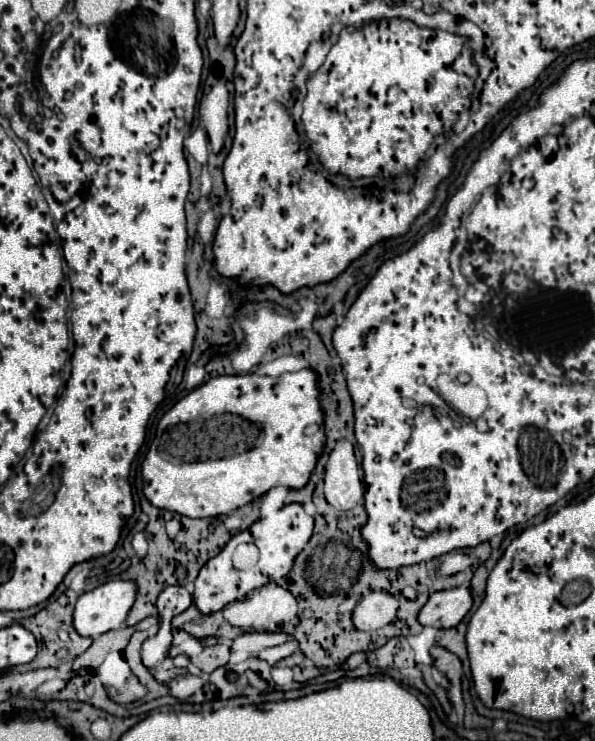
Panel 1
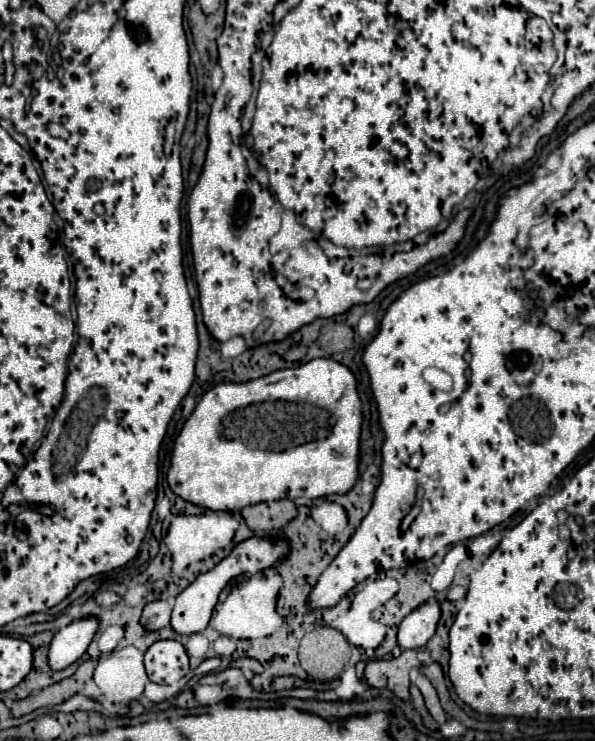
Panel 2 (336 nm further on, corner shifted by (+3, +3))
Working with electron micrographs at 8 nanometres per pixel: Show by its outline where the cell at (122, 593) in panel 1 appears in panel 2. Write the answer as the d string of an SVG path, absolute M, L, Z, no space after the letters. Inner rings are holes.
M96 618L74 620L66 628L58 630L52 638L52 646L48 652L48 664L52 666L52 670L62 670L76 662L86 652L96 630L98 630Z

